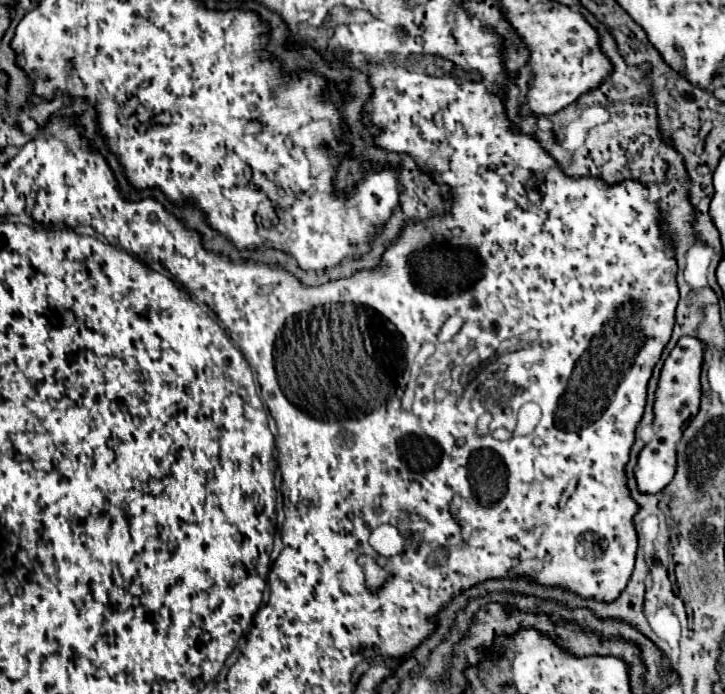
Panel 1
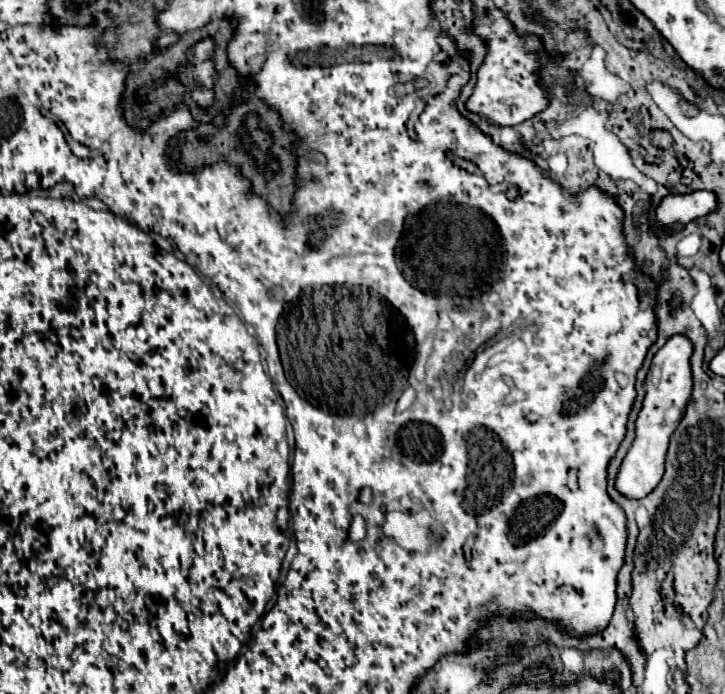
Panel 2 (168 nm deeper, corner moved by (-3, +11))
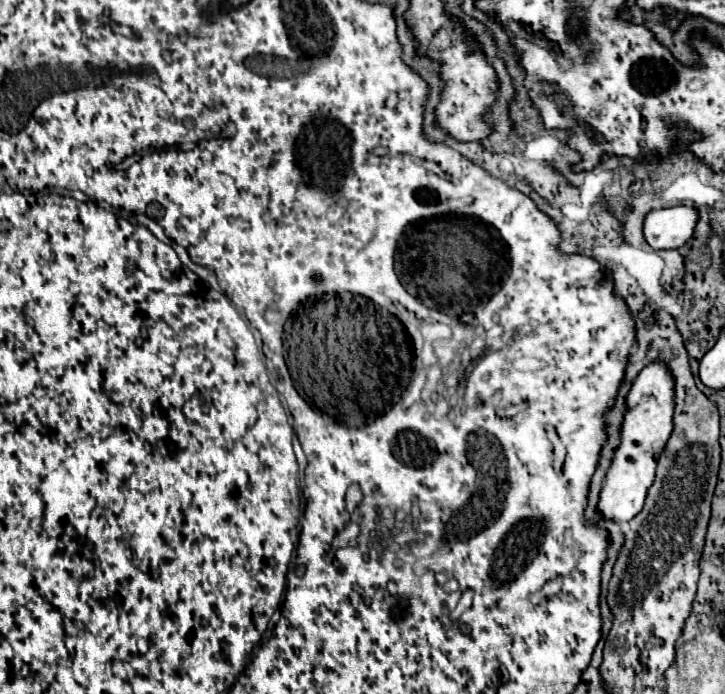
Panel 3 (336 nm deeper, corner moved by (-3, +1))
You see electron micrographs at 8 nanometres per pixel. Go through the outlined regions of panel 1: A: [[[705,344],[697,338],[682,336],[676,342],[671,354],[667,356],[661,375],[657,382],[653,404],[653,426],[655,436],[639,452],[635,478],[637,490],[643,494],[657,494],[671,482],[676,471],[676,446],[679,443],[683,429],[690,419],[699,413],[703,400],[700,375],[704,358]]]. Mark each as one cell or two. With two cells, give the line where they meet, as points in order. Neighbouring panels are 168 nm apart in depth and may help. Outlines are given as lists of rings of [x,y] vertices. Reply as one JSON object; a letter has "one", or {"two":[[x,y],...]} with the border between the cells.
{"A":"one"}

